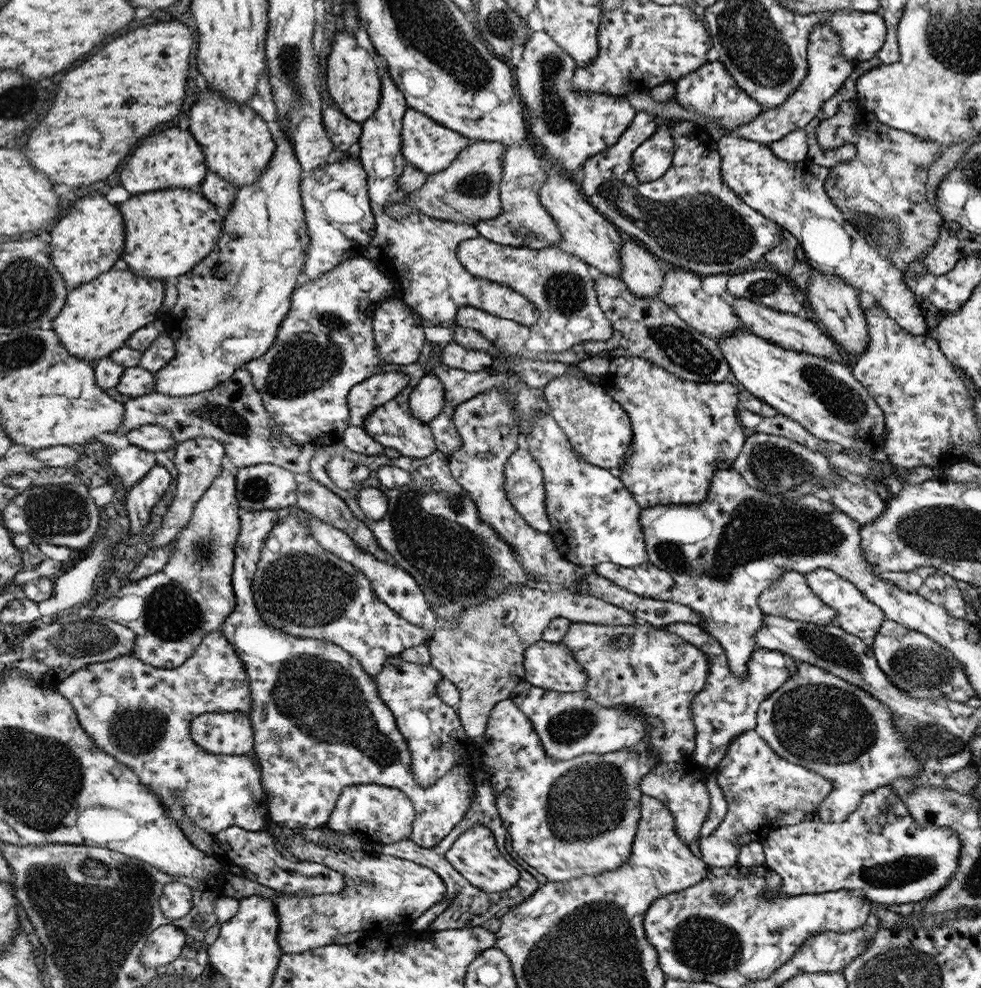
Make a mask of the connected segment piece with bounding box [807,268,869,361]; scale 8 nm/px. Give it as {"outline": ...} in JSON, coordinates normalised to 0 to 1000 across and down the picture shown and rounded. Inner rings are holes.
{"outline":[[[828,272],[823,285],[823,298],[825,300],[824,312],[834,315],[836,326],[846,335],[850,344],[858,348],[864,356],[867,364],[873,364],[886,349],[886,338],[884,338],[883,315],[877,310],[877,294],[873,294],[859,281],[850,277],[842,277],[837,273]]]}

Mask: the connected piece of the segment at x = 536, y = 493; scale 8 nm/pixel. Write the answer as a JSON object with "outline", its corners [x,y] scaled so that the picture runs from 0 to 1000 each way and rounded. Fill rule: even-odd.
{"outline":[[[535,450],[529,451],[515,470],[515,494],[531,523],[547,538],[560,539],[555,478]]]}

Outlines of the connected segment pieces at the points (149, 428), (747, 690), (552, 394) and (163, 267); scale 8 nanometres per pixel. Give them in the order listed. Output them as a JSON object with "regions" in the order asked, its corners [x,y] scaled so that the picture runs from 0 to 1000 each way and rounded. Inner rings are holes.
{"regions":[[[[152,429],[134,435],[127,442],[127,448],[138,449],[153,457],[167,457],[179,450],[170,431]]],[[[687,631],[680,633],[679,638],[703,650],[723,664],[723,684],[720,694],[708,704],[704,720],[709,733],[709,768],[723,779],[728,779],[739,767],[739,759],[744,750],[759,739],[772,737],[772,721],[777,711],[785,706],[801,689],[812,681],[812,669],[809,665],[777,655],[768,660],[761,672],[759,685],[752,685],[743,673],[743,664],[736,654],[714,633]]],[[[575,378],[563,384],[556,391],[554,399],[560,409],[560,419],[576,436],[585,457],[601,470],[625,478],[631,476],[637,469],[637,462],[641,461],[641,453],[645,451],[644,432],[642,422],[620,400],[614,387],[608,389],[597,382]]],[[[171,190],[161,194],[151,194],[135,198],[121,207],[125,212],[129,227],[129,246],[125,263],[141,279],[178,284],[196,274],[217,254],[228,233],[228,221],[222,218],[221,211],[210,202],[204,190]]]]}

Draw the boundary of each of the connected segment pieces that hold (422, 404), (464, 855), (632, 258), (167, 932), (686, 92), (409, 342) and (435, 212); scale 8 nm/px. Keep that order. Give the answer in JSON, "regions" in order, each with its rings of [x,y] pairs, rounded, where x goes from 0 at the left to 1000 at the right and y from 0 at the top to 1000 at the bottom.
{"regions":[[[[436,379],[419,408],[422,408],[423,420],[430,421],[432,427],[444,424],[454,411],[454,393],[446,381]]],[[[486,834],[470,844],[455,861],[454,867],[461,877],[476,890],[479,895],[497,904],[510,904],[527,895],[530,883],[518,868],[506,858],[506,851],[501,840]]],[[[640,241],[633,251],[633,267],[633,282],[644,298],[652,303],[671,303],[678,279],[668,258]]],[[[175,935],[163,938],[153,946],[144,971],[149,979],[161,982],[183,968],[189,953],[190,946],[185,939]]],[[[731,62],[721,63],[705,75],[689,81],[687,85],[690,87],[687,100],[695,109],[699,109],[701,113],[707,113],[712,117],[726,119],[730,126],[741,130],[742,136],[750,134],[751,130],[757,126],[764,126],[780,110],[774,103],[765,99],[760,93],[754,92],[738,66]]],[[[406,302],[406,305],[403,303],[388,305],[380,317],[379,329],[382,349],[386,354],[386,361],[390,365],[405,369],[415,369],[426,365],[430,351],[435,346],[432,330],[424,325],[418,317],[414,316],[410,304]]],[[[481,142],[474,151],[458,170],[438,176],[430,190],[416,195],[411,204],[394,206],[393,215],[403,222],[412,221],[418,216],[432,216],[442,221],[483,229],[508,221],[514,214],[510,197],[511,182],[514,180],[512,166],[515,154],[520,153],[520,149],[508,143]]]]}

